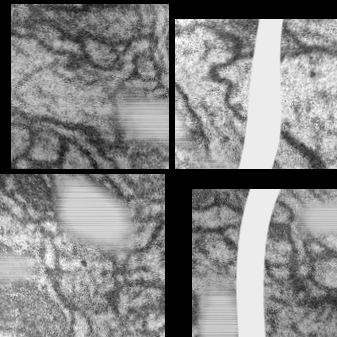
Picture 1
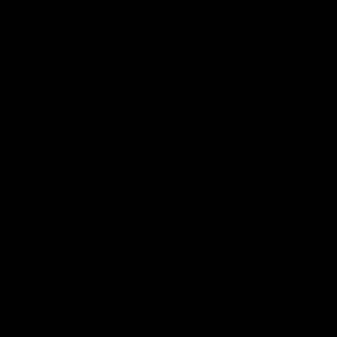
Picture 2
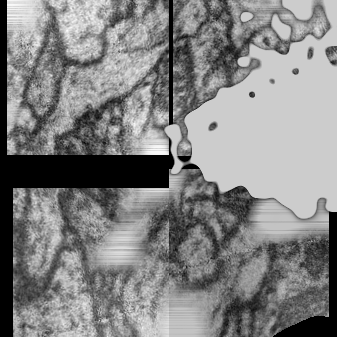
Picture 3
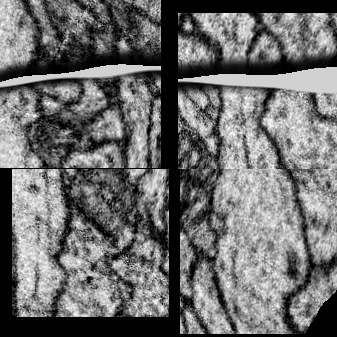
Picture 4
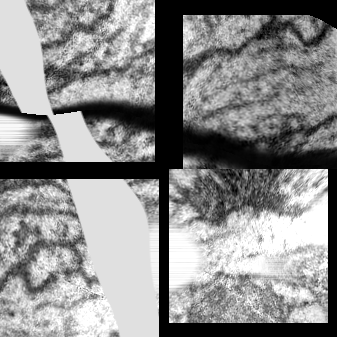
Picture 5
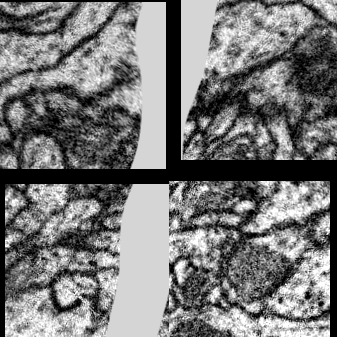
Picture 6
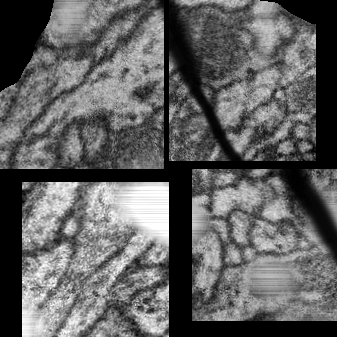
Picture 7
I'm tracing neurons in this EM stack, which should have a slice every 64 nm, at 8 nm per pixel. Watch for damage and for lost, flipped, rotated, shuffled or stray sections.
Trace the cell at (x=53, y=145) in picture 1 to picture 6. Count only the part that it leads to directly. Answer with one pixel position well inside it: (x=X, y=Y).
(x=110, y=282)

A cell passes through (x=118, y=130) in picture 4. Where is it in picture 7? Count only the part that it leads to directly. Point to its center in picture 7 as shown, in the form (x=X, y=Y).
(x=240, y=222)

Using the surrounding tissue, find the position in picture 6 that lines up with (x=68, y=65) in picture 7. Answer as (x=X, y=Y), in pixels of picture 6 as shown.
(x=31, y=53)

